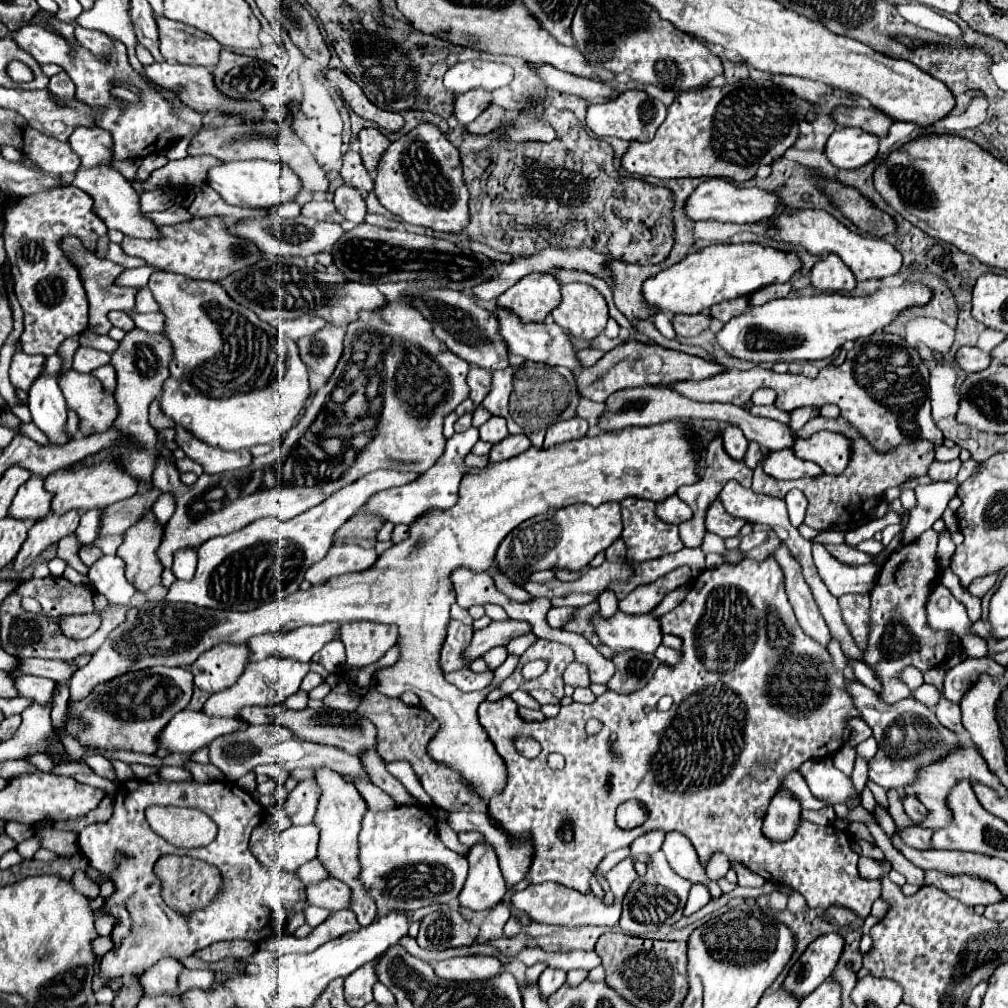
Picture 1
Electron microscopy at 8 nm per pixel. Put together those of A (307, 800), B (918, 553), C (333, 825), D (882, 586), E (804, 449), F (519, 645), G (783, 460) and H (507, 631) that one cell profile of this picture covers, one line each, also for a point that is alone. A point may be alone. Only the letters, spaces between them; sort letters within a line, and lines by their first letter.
A
B D
C
E
F
G
H

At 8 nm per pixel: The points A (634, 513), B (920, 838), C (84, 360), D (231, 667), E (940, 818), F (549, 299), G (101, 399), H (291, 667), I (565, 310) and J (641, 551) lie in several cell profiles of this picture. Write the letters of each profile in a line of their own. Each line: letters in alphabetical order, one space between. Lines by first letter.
A J
B
C
D
E
F
G
H
I

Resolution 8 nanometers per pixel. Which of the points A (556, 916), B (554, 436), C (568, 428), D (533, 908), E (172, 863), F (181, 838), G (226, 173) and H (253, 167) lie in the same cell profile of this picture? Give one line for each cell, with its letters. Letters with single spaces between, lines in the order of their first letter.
A D
B C
E
F
G H

